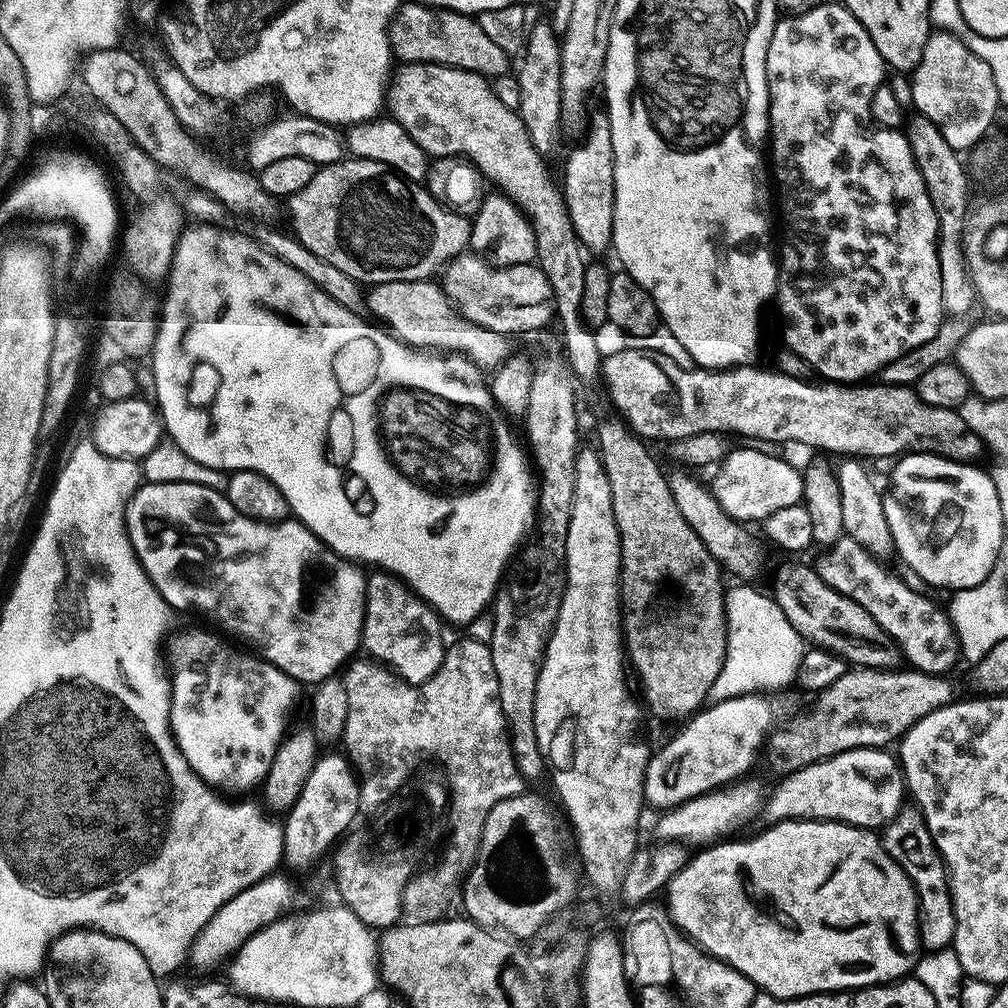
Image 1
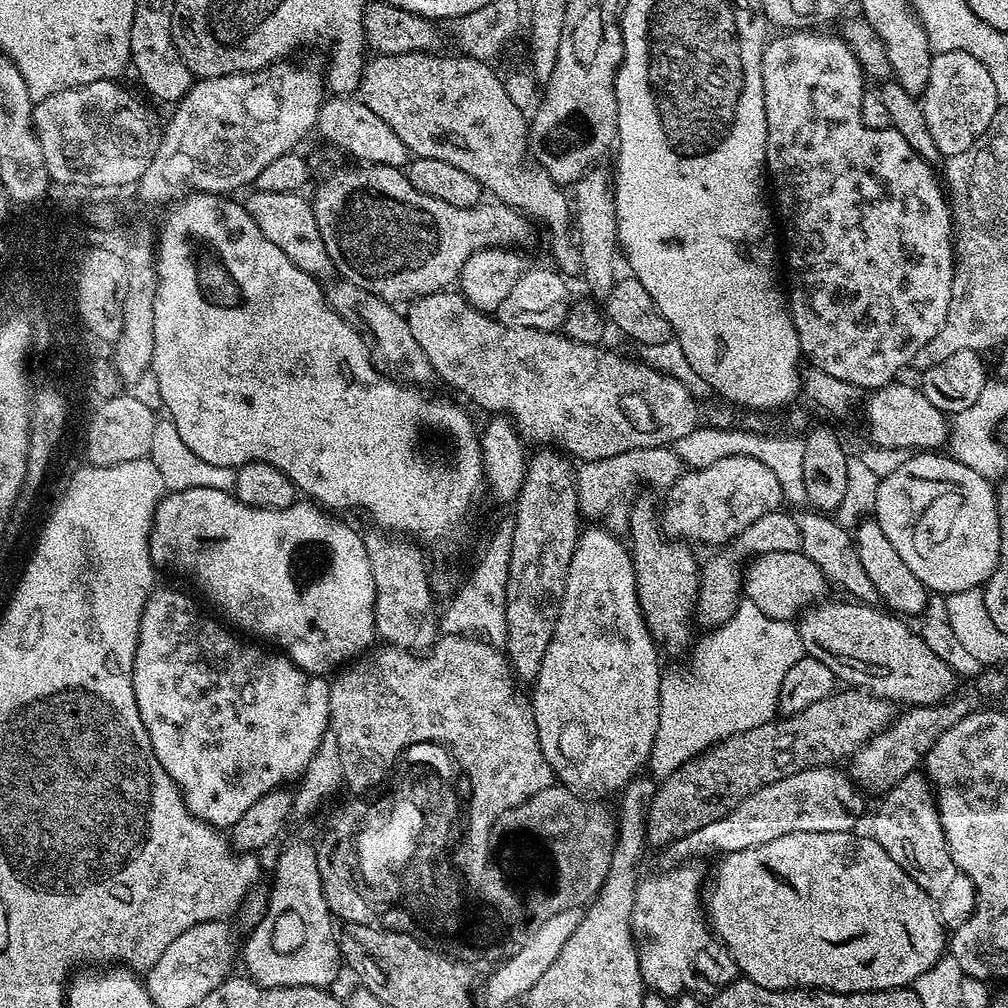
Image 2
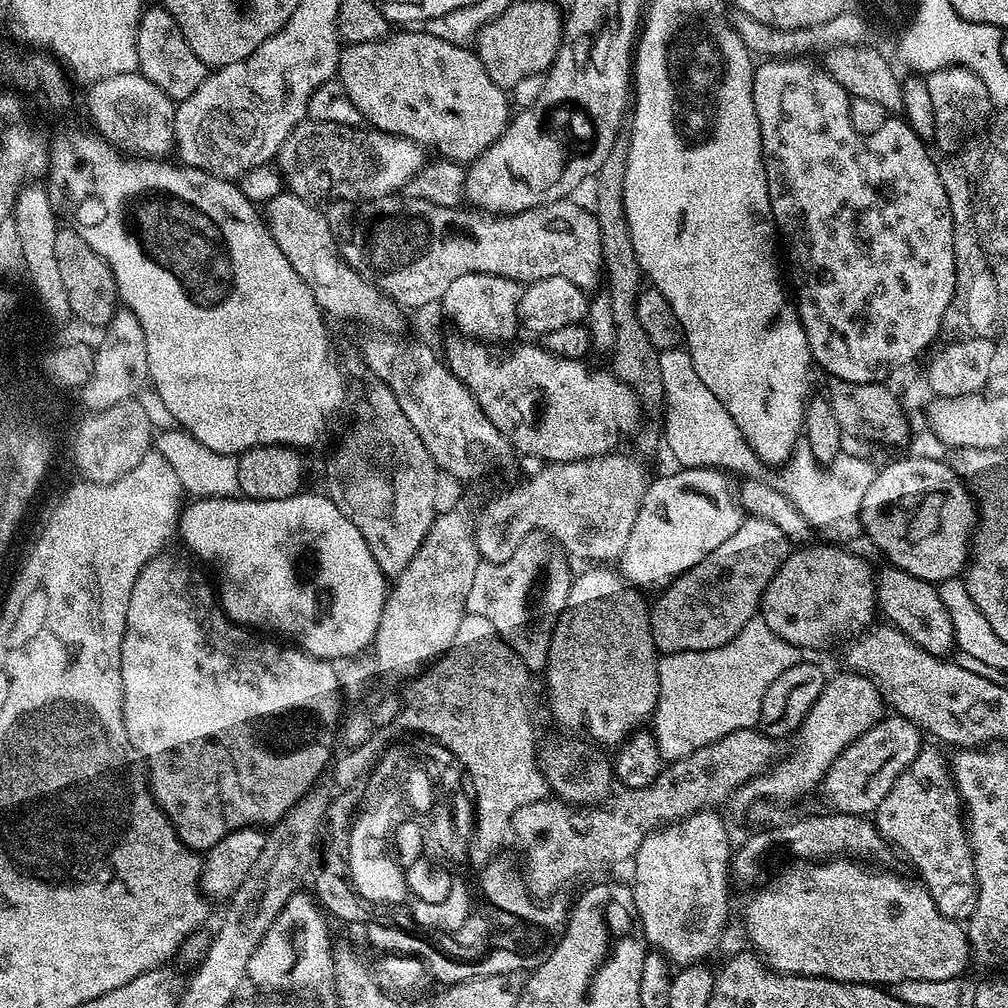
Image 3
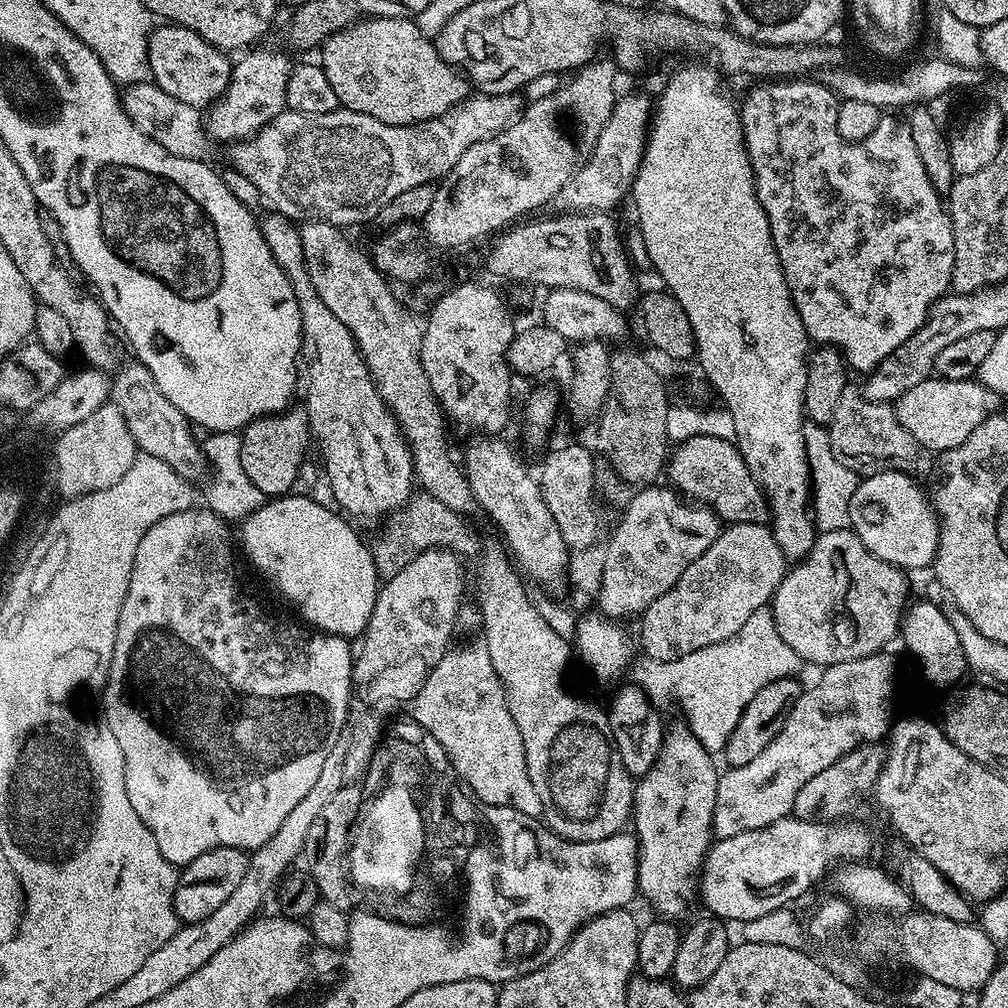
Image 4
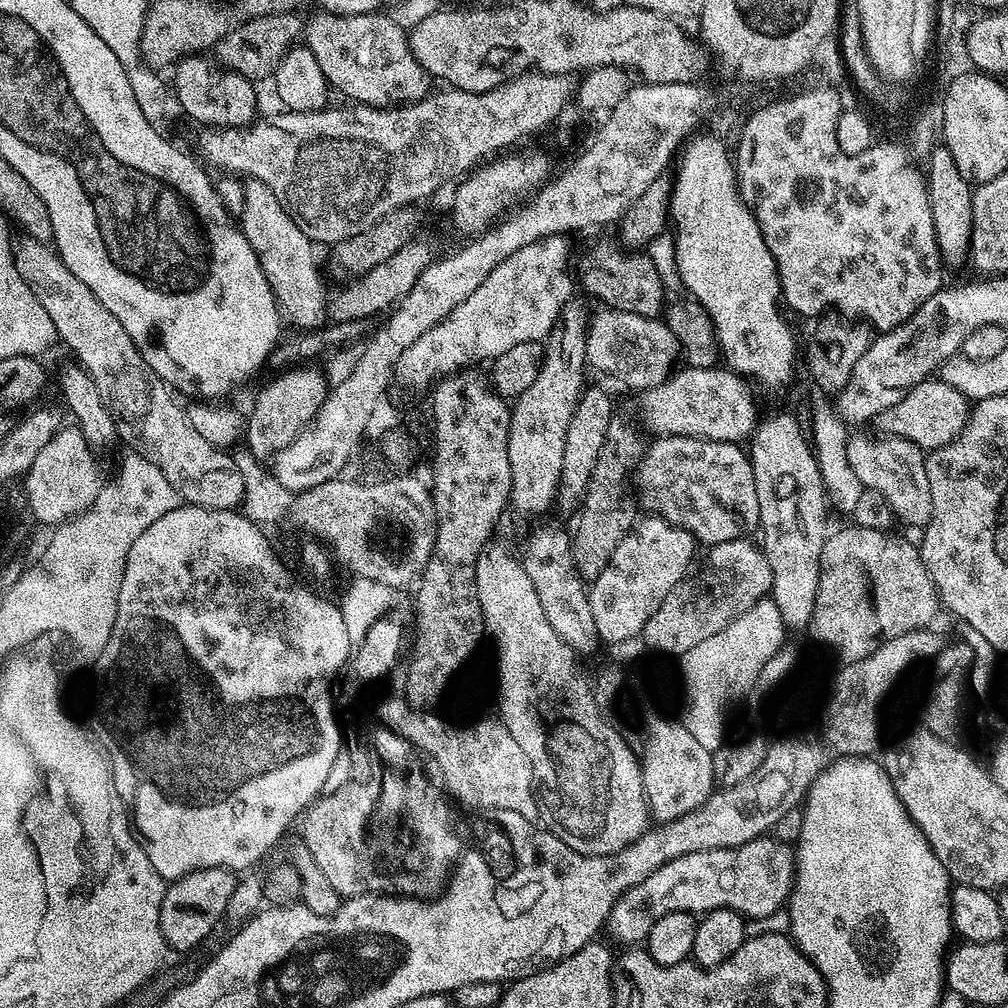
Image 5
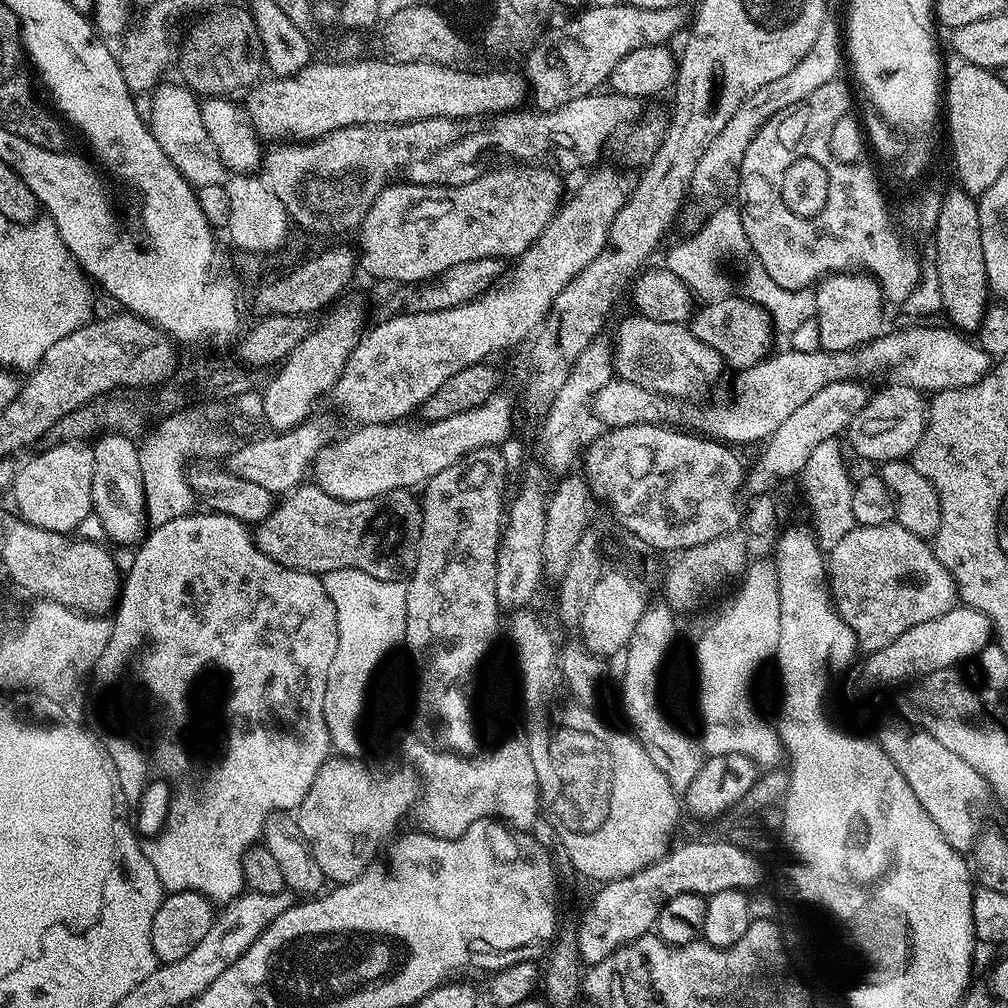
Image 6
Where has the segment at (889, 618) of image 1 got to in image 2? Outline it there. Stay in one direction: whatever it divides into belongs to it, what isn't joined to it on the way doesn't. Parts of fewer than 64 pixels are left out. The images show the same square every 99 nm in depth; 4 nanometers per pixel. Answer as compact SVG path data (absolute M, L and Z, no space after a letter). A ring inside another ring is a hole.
M807 511L795 513L800 531L800 551L822 570L831 585L836 587L837 584L844 591L841 593L847 594L853 601L875 605L878 600L876 588L874 583L870 582L866 570L862 568L853 533L823 511Z

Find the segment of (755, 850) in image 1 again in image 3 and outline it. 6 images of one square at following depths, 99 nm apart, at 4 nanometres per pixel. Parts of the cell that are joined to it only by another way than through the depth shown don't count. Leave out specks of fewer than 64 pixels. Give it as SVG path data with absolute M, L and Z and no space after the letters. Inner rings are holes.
M829 858L823 862L796 862L793 868L780 872L765 888L757 887L752 897L744 904L744 932L753 949L762 957L765 964L775 972L789 972L795 976L821 976L847 984L875 984L877 986L895 986L907 980L955 980L967 964L970 964L967 931L957 921L946 918L934 906L928 889L915 879L895 876L892 872L883 872L883 867L869 866L856 858Z

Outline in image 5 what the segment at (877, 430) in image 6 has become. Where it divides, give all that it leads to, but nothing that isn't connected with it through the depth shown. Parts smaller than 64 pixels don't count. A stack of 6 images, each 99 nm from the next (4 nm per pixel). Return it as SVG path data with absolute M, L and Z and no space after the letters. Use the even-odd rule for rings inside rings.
M929 378L914 386L883 417L887 431L914 442L919 448L931 450L946 446L960 435L970 415L970 401L954 386L939 378Z

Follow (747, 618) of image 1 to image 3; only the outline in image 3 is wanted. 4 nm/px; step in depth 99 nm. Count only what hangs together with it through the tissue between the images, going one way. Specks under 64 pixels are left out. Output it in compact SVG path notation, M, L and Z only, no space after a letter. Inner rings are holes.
M763 618L748 620L734 639L714 650L661 655L658 660L660 689L650 728L665 761L686 758L718 738L734 734L734 730L756 728L762 698L770 690L770 682L790 670L790 666L801 663L800 655L801 649L778 638Z

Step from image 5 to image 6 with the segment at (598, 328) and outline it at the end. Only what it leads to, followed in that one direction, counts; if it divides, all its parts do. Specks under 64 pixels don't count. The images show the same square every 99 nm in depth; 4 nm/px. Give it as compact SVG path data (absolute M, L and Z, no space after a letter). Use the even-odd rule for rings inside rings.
M639 314L631 315L617 326L612 349L614 372L619 379L660 392L663 396L684 398L688 392L688 376L695 372L716 376L725 371L724 359L713 348L706 346L706 342L698 342L691 327L683 323L654 322Z

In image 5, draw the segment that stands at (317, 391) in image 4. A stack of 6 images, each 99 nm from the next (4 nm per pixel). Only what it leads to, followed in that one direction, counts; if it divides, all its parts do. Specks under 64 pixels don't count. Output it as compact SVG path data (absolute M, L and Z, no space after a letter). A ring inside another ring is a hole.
M245 179L243 183L244 205L238 223L246 234L246 242L250 242L254 254L258 256L266 282L276 295L276 307L280 309L283 319L293 324L293 329L319 329L325 323L330 296L324 293L313 240L298 230L294 218L282 210L282 202L274 198L274 190L270 190L266 182Z

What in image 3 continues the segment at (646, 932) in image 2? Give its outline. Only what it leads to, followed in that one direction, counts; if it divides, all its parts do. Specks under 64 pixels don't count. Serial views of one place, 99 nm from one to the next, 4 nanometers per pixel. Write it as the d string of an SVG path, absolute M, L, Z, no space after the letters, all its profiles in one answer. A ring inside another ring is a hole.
M716 810L695 812L676 824L656 829L638 846L631 865L630 887L640 931L645 941L672 966L707 961L707 956L720 948L720 935L728 920L728 880L734 855L734 844L728 841L728 828L720 814Z

